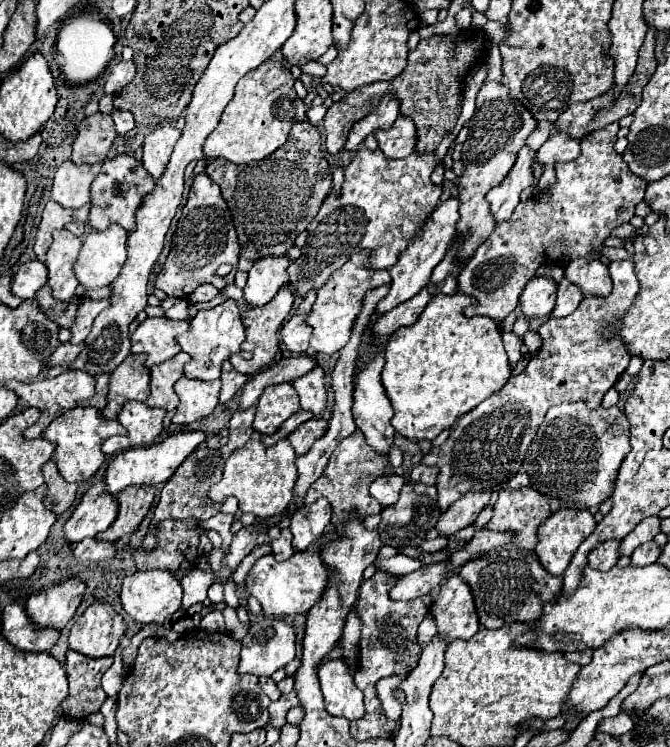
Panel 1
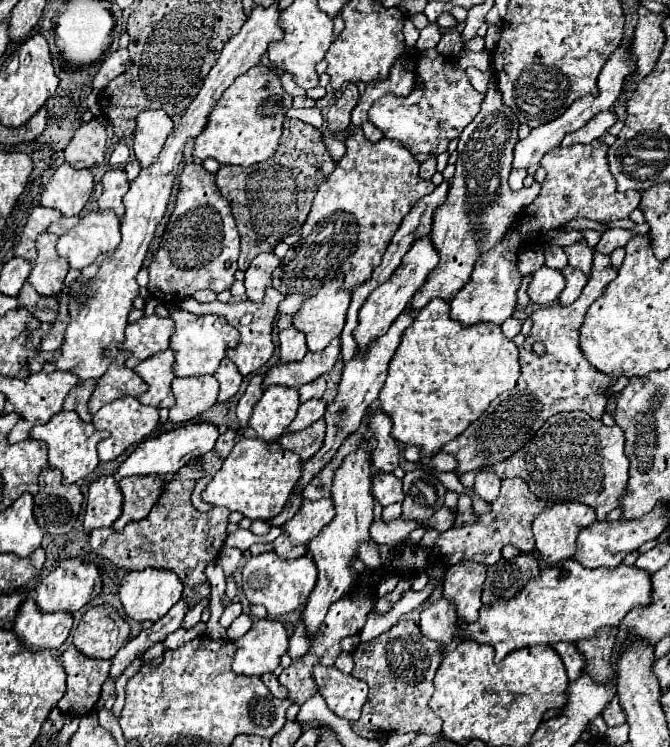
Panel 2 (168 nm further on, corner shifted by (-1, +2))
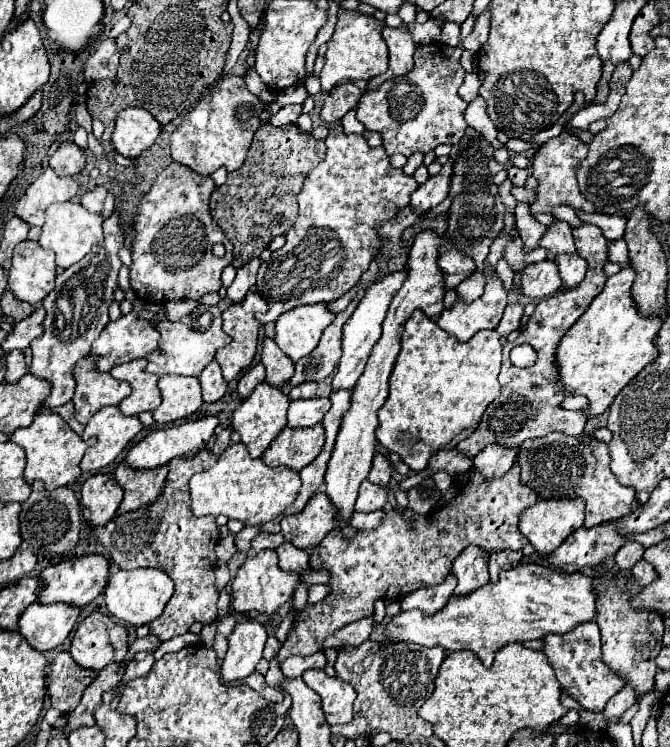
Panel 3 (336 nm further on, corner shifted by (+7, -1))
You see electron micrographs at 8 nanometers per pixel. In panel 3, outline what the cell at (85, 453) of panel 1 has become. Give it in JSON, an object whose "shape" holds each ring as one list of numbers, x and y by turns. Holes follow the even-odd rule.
{"shape":[[42,412,34,418,34,422,28,428,18,428,10,440,24,448,26,452,26,468,24,468,24,480,32,484,34,480,42,480,46,490,56,490,60,486,74,484,74,480,80,476,80,460,88,448,88,442,84,442,76,432,70,430,70,426,54,412]]}

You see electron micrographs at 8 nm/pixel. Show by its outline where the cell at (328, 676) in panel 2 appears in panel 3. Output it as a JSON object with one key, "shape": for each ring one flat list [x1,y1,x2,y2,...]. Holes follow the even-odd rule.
{"shape":[[308,670,304,672,302,680,322,698,322,710,330,726,352,720,352,704,356,698,352,686,336,676,326,676,324,670]]}

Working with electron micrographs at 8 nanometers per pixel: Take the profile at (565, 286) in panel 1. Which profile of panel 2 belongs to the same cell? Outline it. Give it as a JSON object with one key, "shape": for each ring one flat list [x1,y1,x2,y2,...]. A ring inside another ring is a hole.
{"shape":[[566,267,562,271,562,275,566,279,566,287,564,287,558,303,562,307,566,307,566,305,572,305,572,301,582,293,582,289,584,289,584,285,586,285,588,279,586,279,586,275,582,271,572,271,572,267]]}

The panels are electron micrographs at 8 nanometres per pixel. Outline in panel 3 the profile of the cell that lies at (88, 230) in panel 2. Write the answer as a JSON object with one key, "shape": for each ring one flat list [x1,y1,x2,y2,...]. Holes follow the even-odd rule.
{"shape":[[62,202,62,204,50,204,46,208,46,224,42,226,40,234,40,246,50,248,56,254,56,264,60,268,70,268,72,264,80,262,90,248,100,242,102,238,102,216,92,214,84,210,78,202]]}

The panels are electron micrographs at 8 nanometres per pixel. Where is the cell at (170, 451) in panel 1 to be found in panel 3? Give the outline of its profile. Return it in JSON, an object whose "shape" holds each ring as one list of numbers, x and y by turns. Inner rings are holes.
{"shape":[[204,416,200,420,194,420,194,422,184,422,184,424,178,424,178,426,172,426,172,428,166,428,166,430,154,430,150,432,144,440,136,442,130,450,128,450,128,456,126,456,126,462,132,466,132,468,156,468,156,466,162,466,162,464,168,464,172,458,176,456,194,456,196,452,200,452,206,442,212,438,214,430,218,426,218,418,216,416]]}

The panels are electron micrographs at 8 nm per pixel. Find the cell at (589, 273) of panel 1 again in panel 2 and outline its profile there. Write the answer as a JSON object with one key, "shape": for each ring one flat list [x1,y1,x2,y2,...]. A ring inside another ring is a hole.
{"shape":[[580,241,580,243,574,243,574,245,570,245,570,247,564,247,564,251,566,251,566,255,568,255,568,263,570,263,574,269,580,269,584,275,590,277,594,251,586,245,586,241]]}

